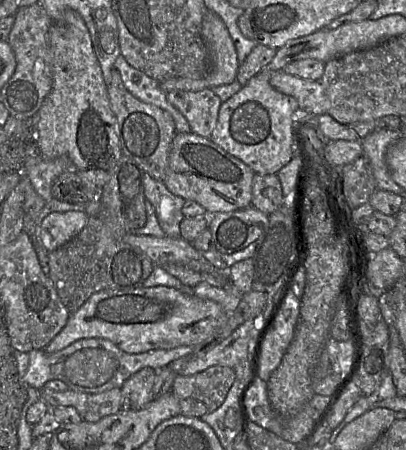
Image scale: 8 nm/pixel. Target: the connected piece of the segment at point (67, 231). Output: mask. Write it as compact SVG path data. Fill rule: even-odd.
M82 211L54 212L40 224L40 240L48 251L62 247L76 237L88 223L89 216Z

